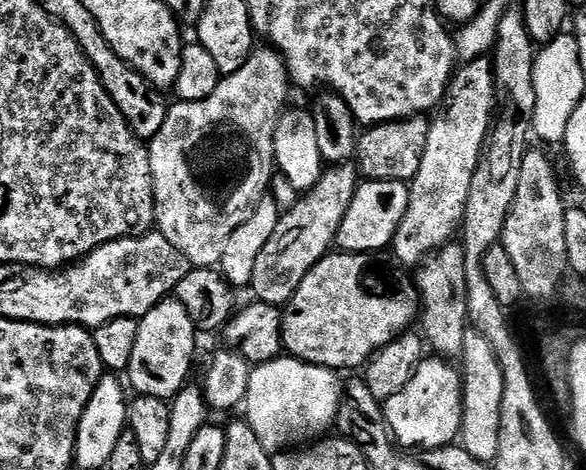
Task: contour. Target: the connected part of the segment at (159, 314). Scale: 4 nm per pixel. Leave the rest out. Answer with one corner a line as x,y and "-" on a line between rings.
167,298
150,308
139,321
136,338
136,347
132,349
132,362
126,367
125,375
130,376
129,387
139,396
151,396
167,402
187,387
190,376
190,367
194,364
194,347
197,346
196,338
198,330
189,318
184,306
181,306
176,298

